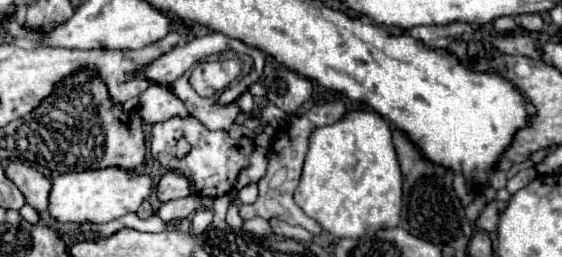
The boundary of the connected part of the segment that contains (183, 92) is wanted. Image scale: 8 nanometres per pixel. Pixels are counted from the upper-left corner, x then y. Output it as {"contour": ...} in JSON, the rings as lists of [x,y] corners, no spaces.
{"contour":[[[185,73],[177,82],[173,82],[173,90],[179,96],[179,100],[185,102],[185,108],[193,116],[197,116],[207,128],[228,130],[241,113],[237,102],[231,102],[231,104],[223,106],[223,104],[217,102],[217,98],[214,98],[216,96],[210,98],[200,97],[194,90],[191,90],[189,76],[190,74]]]}

